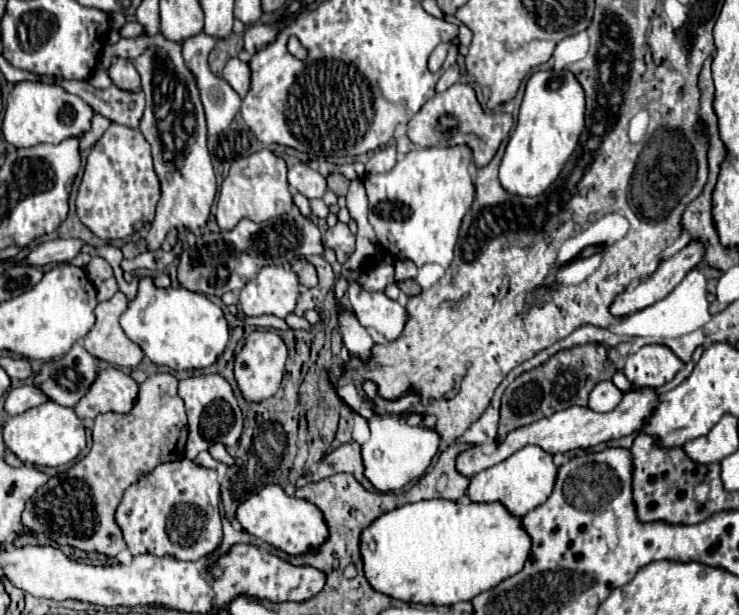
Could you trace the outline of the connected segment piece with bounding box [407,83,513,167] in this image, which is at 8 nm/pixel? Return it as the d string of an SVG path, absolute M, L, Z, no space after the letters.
M455 83L447 91L431 97L407 125L407 135L417 147L455 147L467 145L473 151L475 167L485 167L497 153L501 141L509 137L513 117L509 113L485 113L471 85Z

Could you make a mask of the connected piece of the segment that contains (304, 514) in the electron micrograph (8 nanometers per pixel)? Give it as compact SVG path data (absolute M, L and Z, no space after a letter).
M267 485L245 503L241 503L237 509L237 521L245 531L285 551L287 555L303 555L311 549L319 549L329 537L329 529L321 509L305 499L287 495L279 485Z

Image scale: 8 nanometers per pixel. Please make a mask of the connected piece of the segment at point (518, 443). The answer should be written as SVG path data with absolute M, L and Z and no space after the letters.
M641 387L637 391L627 391L623 395L621 403L609 413L597 413L589 407L569 407L569 409L563 409L561 413L553 413L553 417L545 417L541 421L535 421L533 425L525 425L525 429L515 429L513 433L509 433L509 437L505 441L501 441L497 445L497 451L493 455L481 453L479 447L473 447L473 449L461 453L461 457L457 457L457 469L461 469L461 473L465 473L467 477L473 477L487 467L493 467L493 465L505 461L509 455L513 455L515 451L519 451L525 445L539 445L547 453L555 455L555 453L565 453L565 451L579 449L579 447L587 449L587 447L599 445L599 443L621 439L625 435L641 431L645 427L645 421L653 415L657 405L659 405L659 395L657 395L655 387Z

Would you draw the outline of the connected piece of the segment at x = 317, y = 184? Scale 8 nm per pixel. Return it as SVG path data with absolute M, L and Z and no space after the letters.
M297 163L295 167L289 169L289 185L295 187L299 193L303 193L307 199L323 197L325 189L327 189L325 177L319 171L315 171L303 163Z

